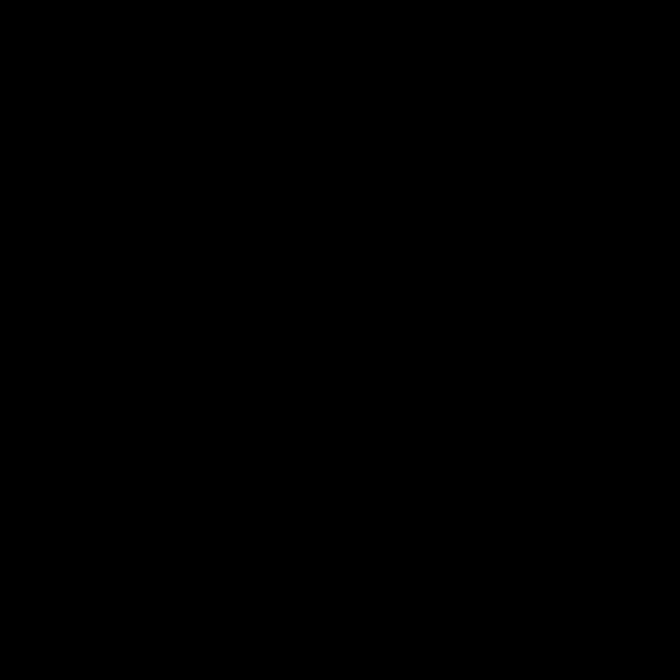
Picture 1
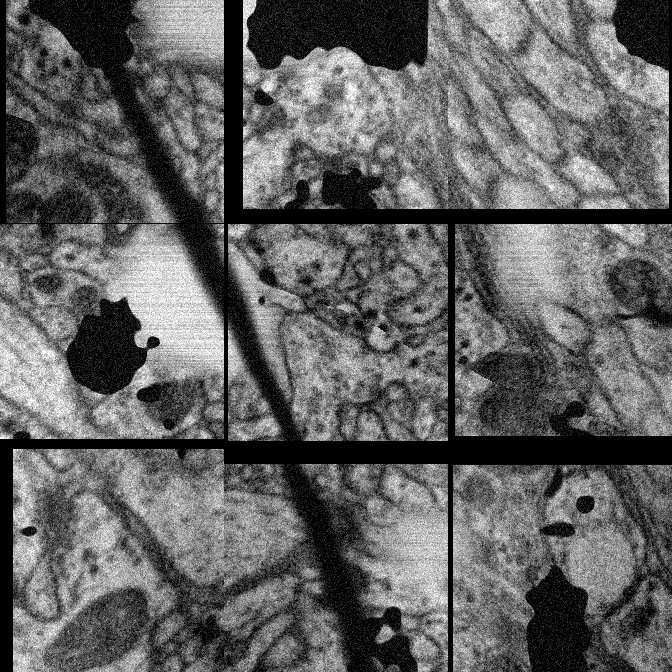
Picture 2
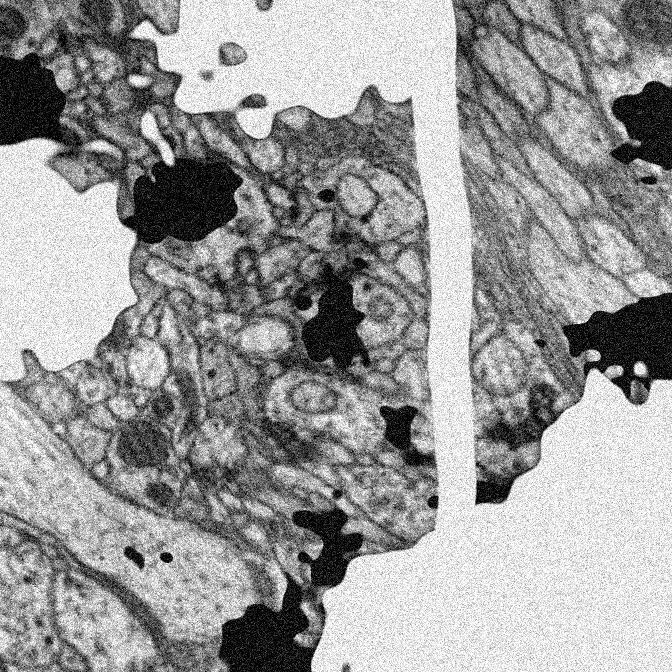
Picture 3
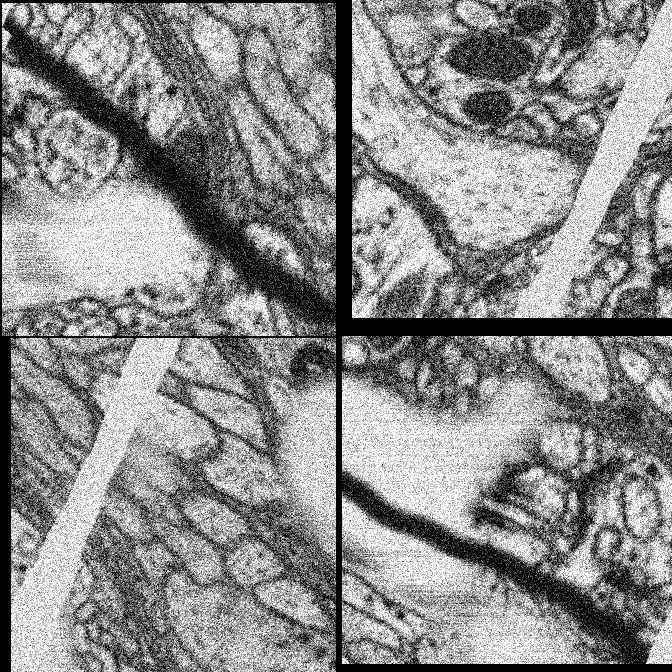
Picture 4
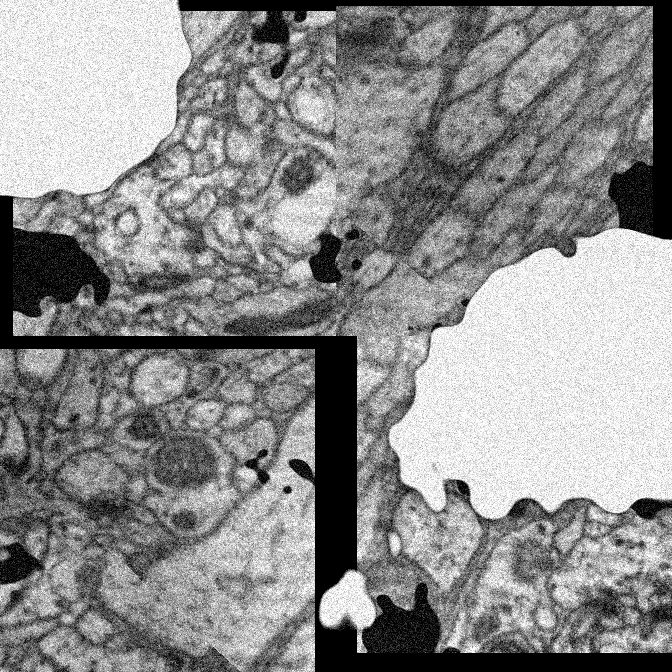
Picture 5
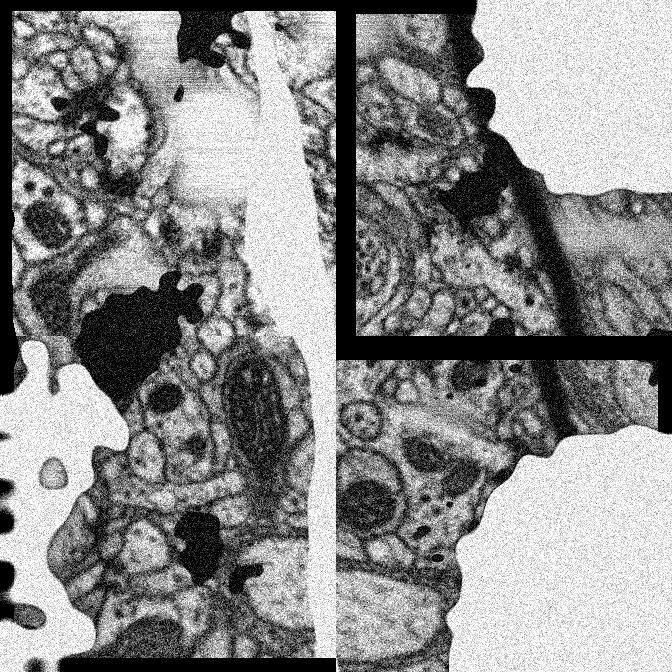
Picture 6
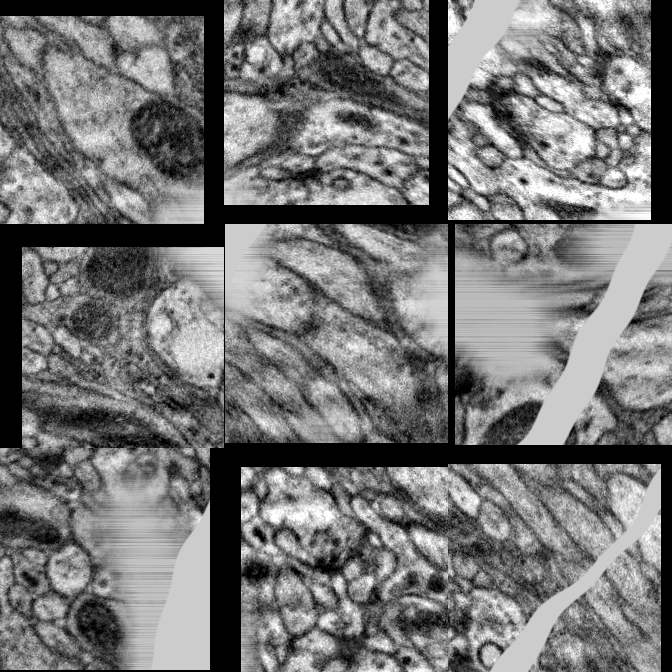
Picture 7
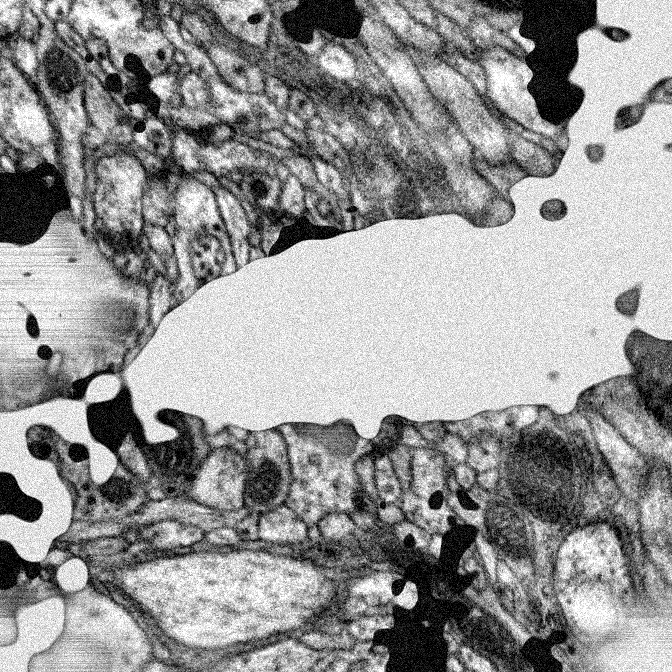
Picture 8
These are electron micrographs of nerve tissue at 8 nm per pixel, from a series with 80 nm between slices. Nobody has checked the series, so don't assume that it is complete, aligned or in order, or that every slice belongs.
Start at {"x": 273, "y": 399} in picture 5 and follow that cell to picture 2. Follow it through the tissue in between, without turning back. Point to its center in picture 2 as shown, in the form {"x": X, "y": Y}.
{"x": 56, "y": 320}

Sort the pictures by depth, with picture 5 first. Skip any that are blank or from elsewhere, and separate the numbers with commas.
5, 3, 4, 2, 7, 8, 6

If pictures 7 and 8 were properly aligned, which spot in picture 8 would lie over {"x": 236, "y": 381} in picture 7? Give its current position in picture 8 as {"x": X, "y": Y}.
{"x": 467, "y": 184}

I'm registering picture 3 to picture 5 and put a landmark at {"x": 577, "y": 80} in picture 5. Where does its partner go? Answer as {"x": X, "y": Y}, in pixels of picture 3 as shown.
{"x": 471, "y": 74}

